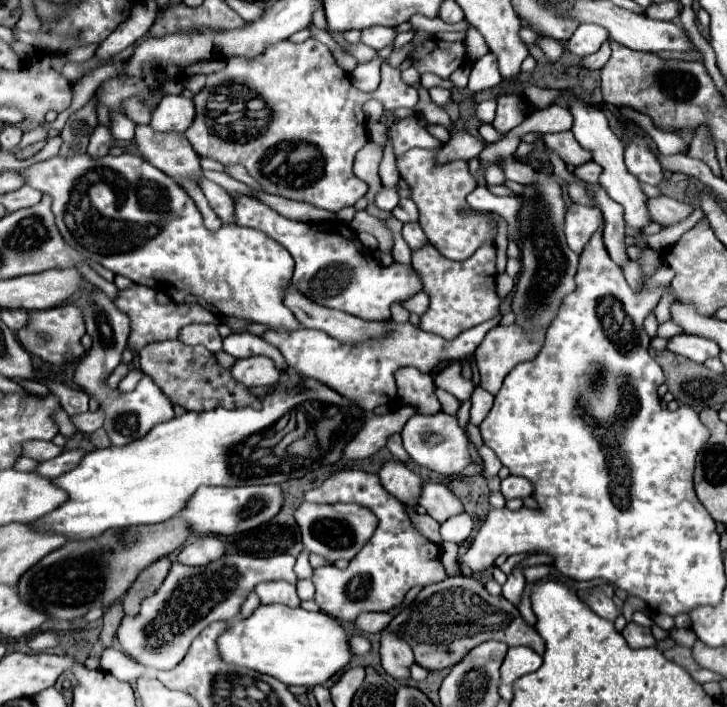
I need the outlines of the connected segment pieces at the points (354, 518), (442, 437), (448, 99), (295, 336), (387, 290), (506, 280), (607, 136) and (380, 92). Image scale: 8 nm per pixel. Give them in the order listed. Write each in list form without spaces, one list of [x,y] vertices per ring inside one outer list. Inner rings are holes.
[[[302,501],[302,505],[296,511],[296,521],[300,525],[302,533],[302,543],[304,549],[316,555],[326,557],[328,561],[338,561],[338,559],[354,559],[356,553],[368,543],[372,533],[378,527],[378,517],[358,505],[358,503],[334,503],[334,505],[314,505],[308,501]]]
[[[444,411],[434,415],[420,415],[416,413],[410,417],[410,421],[402,429],[402,441],[406,453],[422,467],[436,471],[440,475],[460,475],[470,463],[470,451],[468,451],[468,433],[466,427],[458,425],[456,415],[448,415]]]
[[[432,87],[430,89],[430,97],[440,107],[448,107],[452,103],[452,93],[448,89],[444,89],[444,87]]]
[[[494,317],[474,329],[468,329],[466,333],[460,333],[452,341],[420,331],[412,323],[394,325],[394,337],[386,337],[386,341],[362,341],[362,345],[342,345],[340,341],[334,341],[334,337],[316,329],[298,329],[290,333],[266,331],[262,333],[262,339],[280,349],[288,365],[298,373],[322,381],[334,391],[340,391],[344,397],[356,401],[362,409],[372,411],[374,407],[396,399],[394,371],[400,367],[416,367],[430,373],[442,359],[468,359],[474,355],[486,333],[498,325],[498,321],[500,317]]]
[[[240,195],[234,201],[234,223],[240,227],[254,227],[258,231],[264,231],[280,245],[284,245],[296,261],[292,285],[318,305],[340,309],[368,321],[382,321],[388,319],[390,305],[394,301],[410,299],[412,295],[422,291],[422,281],[410,263],[404,265],[394,261],[390,267],[380,267],[370,251],[366,261],[366,247],[342,221],[292,221],[260,203],[258,199]]]
[[[506,272],[498,274],[496,279],[496,290],[498,296],[503,299],[508,296],[515,286],[515,281]]]
[[[568,99],[568,111],[572,113],[574,117],[574,123],[572,123],[572,133],[574,137],[578,139],[578,143],[586,149],[592,149],[592,155],[594,155],[594,161],[598,165],[602,165],[602,177],[600,177],[600,187],[616,201],[624,207],[624,221],[632,227],[638,227],[642,229],[648,221],[650,221],[650,215],[648,215],[648,209],[646,209],[646,195],[642,193],[640,189],[640,183],[638,179],[626,169],[624,165],[624,143],[622,139],[610,129],[608,125],[608,119],[604,115],[602,109],[598,109],[596,105],[592,103],[584,103],[584,101],[578,101],[578,99]]]
[[[382,67],[380,87],[372,93],[372,97],[378,99],[386,111],[398,107],[414,109],[418,103],[418,91],[404,85],[400,79],[400,69],[394,67]]]

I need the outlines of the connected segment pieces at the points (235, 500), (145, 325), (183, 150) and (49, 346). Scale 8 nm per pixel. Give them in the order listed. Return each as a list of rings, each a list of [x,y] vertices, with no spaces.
[[[246,485],[246,487],[200,487],[182,511],[182,519],[190,523],[194,533],[234,535],[268,523],[284,507],[284,491],[280,485]]]
[[[132,285],[124,291],[118,293],[114,299],[114,305],[130,317],[130,339],[128,339],[128,349],[130,351],[140,351],[144,345],[154,343],[154,341],[166,341],[166,339],[178,339],[178,333],[182,327],[190,323],[220,323],[216,315],[210,311],[202,309],[200,305],[158,305],[154,299],[154,289],[144,287],[144,285]]]
[[[136,125],[134,143],[144,159],[170,177],[188,177],[196,181],[202,175],[200,157],[194,153],[184,133],[156,133],[148,125]]]
[[[60,305],[46,311],[28,311],[28,323],[16,331],[16,337],[28,353],[38,355],[42,361],[50,365],[64,365],[84,355],[84,347],[80,343],[80,337],[84,333],[86,327],[82,319],[82,309],[76,305]]]

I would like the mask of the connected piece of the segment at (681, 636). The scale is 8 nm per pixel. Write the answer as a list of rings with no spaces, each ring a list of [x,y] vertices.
[[[672,628],[670,631],[670,637],[677,643],[688,648],[692,648],[697,639],[696,634],[690,628]]]

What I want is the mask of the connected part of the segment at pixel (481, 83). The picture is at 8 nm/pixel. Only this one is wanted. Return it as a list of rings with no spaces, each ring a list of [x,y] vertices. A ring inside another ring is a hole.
[[[486,53],[482,59],[478,59],[474,63],[472,73],[470,73],[470,81],[468,81],[468,89],[472,93],[476,93],[476,91],[484,91],[484,89],[496,87],[498,83],[502,83],[502,77],[498,73],[496,55],[494,53]]]

